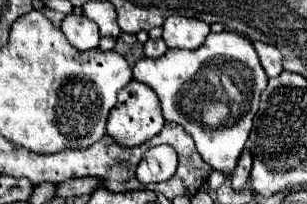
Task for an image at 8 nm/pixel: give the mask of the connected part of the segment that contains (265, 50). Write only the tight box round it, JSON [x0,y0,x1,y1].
[253,42,283,78]

